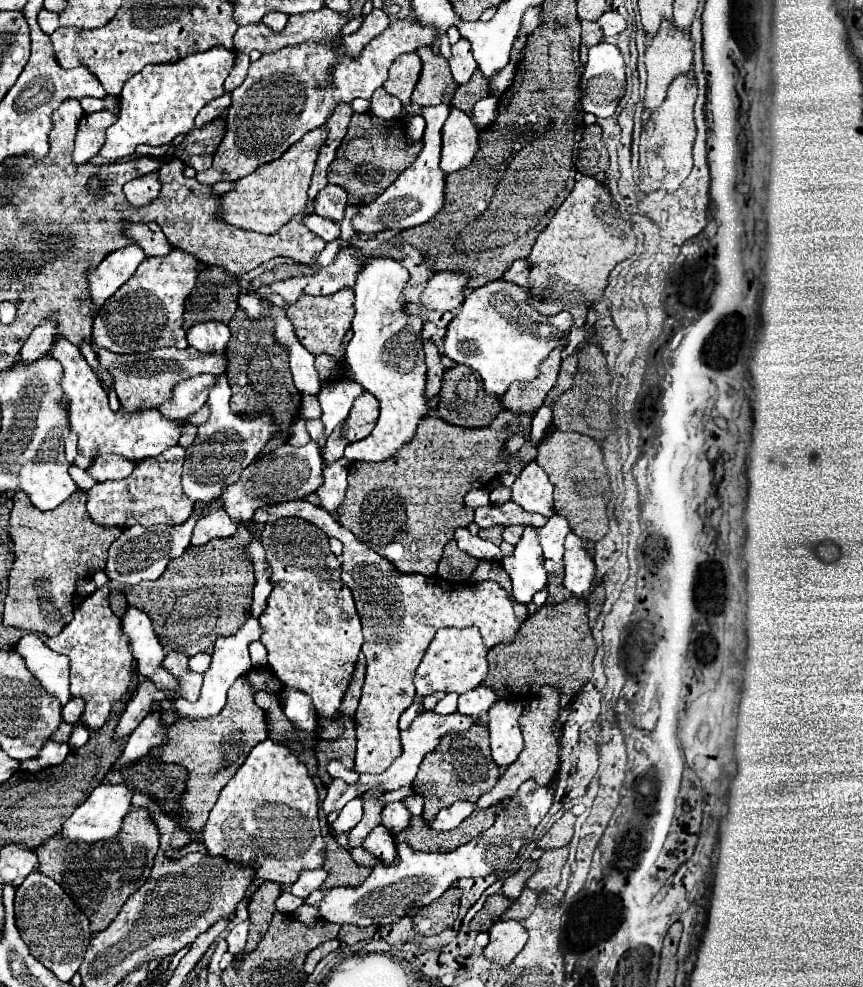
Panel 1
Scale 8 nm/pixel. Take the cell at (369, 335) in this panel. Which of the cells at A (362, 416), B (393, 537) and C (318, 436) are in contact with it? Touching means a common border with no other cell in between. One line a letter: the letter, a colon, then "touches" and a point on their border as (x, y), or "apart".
A: touches (377, 417)
B: touches (397, 453)
C: touches (324, 427)

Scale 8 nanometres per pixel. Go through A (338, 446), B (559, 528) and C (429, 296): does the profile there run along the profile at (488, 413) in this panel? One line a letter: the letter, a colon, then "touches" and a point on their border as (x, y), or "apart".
A: apart
B: apart
C: apart

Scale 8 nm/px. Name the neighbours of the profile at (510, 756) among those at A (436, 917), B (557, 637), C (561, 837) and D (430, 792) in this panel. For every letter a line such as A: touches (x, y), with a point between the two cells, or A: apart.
A: apart
B: touches (512, 699)
C: apart
D: touches (490, 749)

